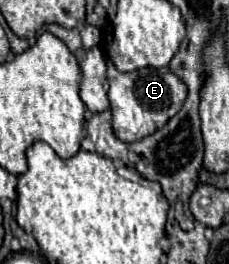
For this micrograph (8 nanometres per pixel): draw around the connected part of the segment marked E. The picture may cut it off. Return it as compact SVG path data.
M106 59L108 65L108 99L110 99L110 109L112 109L112 127L118 139L122 141L138 141L156 129L164 127L164 123L174 117L184 99L186 99L186 85L168 69L136 69L130 73L120 73L110 59Z

